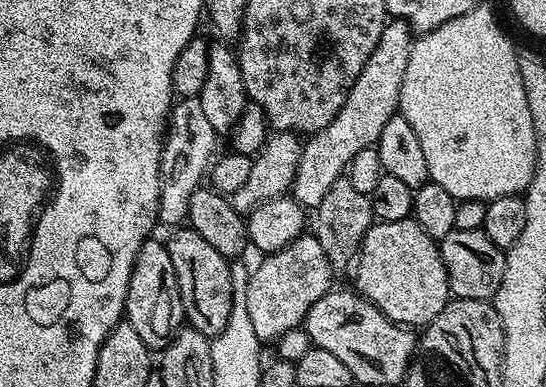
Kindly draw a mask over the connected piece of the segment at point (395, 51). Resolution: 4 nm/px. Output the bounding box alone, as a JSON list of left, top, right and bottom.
[291,20,415,210]

